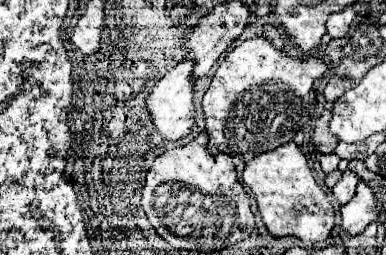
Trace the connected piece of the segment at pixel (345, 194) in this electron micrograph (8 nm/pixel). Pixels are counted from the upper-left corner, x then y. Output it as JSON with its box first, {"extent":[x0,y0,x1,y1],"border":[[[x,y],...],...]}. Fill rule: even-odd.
{"extent":[331,170,359,204],"border":[[[345,170],[345,172],[343,172],[343,178],[331,188],[331,192],[333,192],[333,196],[335,196],[341,204],[347,204],[347,202],[353,198],[353,194],[355,194],[357,182],[359,182],[359,176],[357,176],[355,172],[351,172],[351,170]]]}

